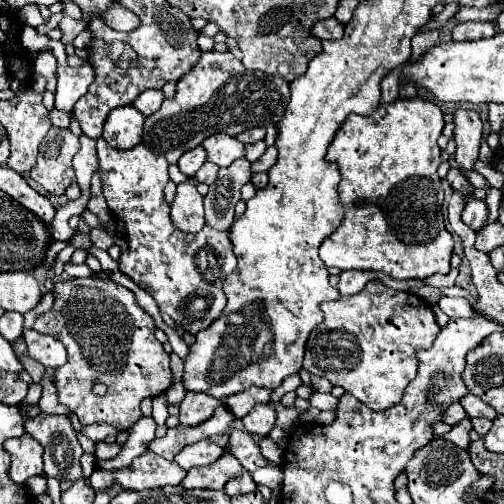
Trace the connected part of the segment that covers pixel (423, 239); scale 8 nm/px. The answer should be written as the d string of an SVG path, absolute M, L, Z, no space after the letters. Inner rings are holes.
M423 97L397 99L387 105L381 103L373 115L363 117L351 113L345 119L341 131L337 131L327 149L327 159L339 163L343 177L339 183L339 201L345 211L339 229L335 229L319 247L319 257L327 267L337 267L341 271L383 271L393 279L425 279L435 273L451 271L453 237L443 223L443 187L437 175L437 167L441 165L437 139L443 125L441 109Z

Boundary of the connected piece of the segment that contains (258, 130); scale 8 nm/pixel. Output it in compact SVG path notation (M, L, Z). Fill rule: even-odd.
M255 127L249 131L241 131L241 135L235 135L237 139L241 139L241 143L255 143L261 141L265 137L265 129L263 127Z

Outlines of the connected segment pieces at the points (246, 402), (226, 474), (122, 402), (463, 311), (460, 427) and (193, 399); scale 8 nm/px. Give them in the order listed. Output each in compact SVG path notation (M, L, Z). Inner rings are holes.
M249 387L237 395L231 395L225 399L225 407L229 407L229 411L233 411L235 419L243 419L243 415L247 415L253 405L257 403L269 403L269 389L263 387Z
M225 453L213 465L189 469L185 479L181 481L181 487L185 489L223 489L225 483L241 471L243 471L241 463L233 455Z
M73 279L57 281L53 287L53 295L55 295L53 307L35 319L33 329L43 335L59 339L67 347L69 359L63 367L55 371L55 387L59 393L59 401L79 417L81 425L109 423L117 429L131 429L131 425L143 417L139 403L145 397L165 393L167 387L171 385L169 355L153 335L155 333L153 317L137 305L135 295L129 289L117 285L111 279L103 279L99 289L83 289L83 281L77 283ZM93 379L101 379L107 385L107 393L103 397L97 397L91 391Z
M441 297L437 301L437 307L443 313L447 313L449 317L469 317L469 315L473 315L469 301L463 299L463 297Z
M469 418L461 420L459 423L456 423L451 427L449 433L445 433L443 437L451 443L455 443L455 447L459 449L467 449L471 443L469 436L470 431L472 430L472 423Z
M185 393L183 401L179 403L179 411L181 411L179 421L181 421L181 425L195 427L195 425L203 423L205 419L213 417L213 413L219 405L221 405L221 401L205 395L205 393Z

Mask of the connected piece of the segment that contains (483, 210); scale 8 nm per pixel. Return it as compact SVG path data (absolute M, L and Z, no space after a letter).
M469 199L462 212L463 223L478 231L485 224L485 219L487 219L487 205L485 205L485 201Z

